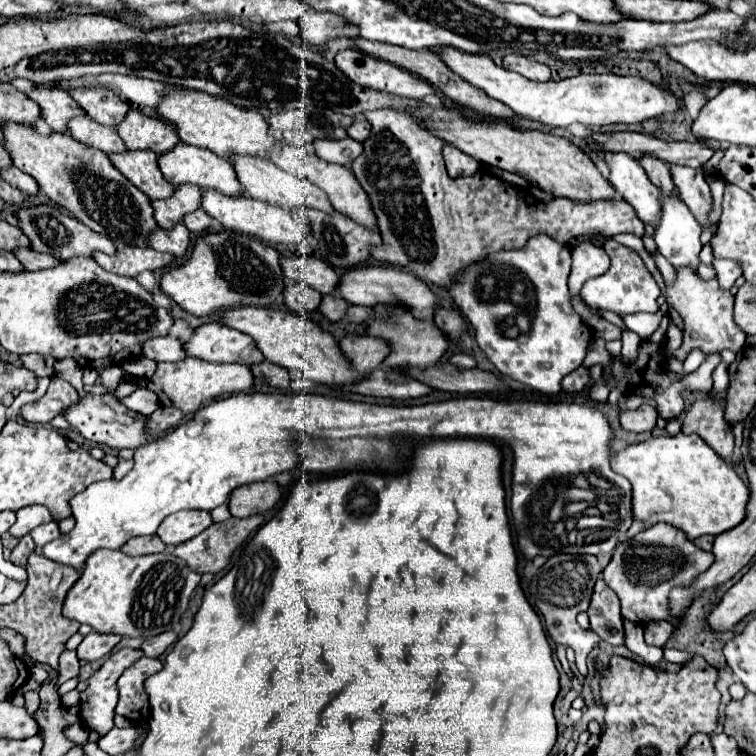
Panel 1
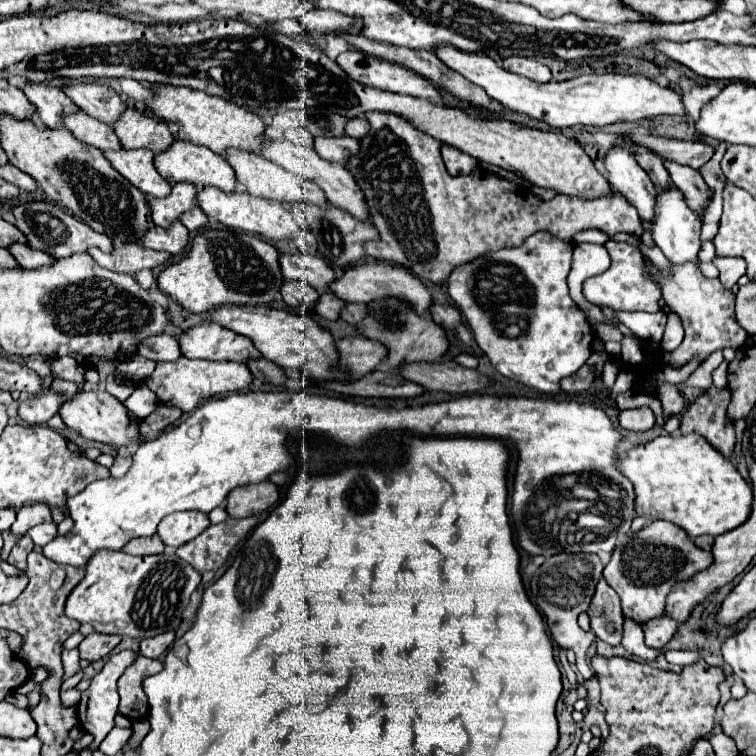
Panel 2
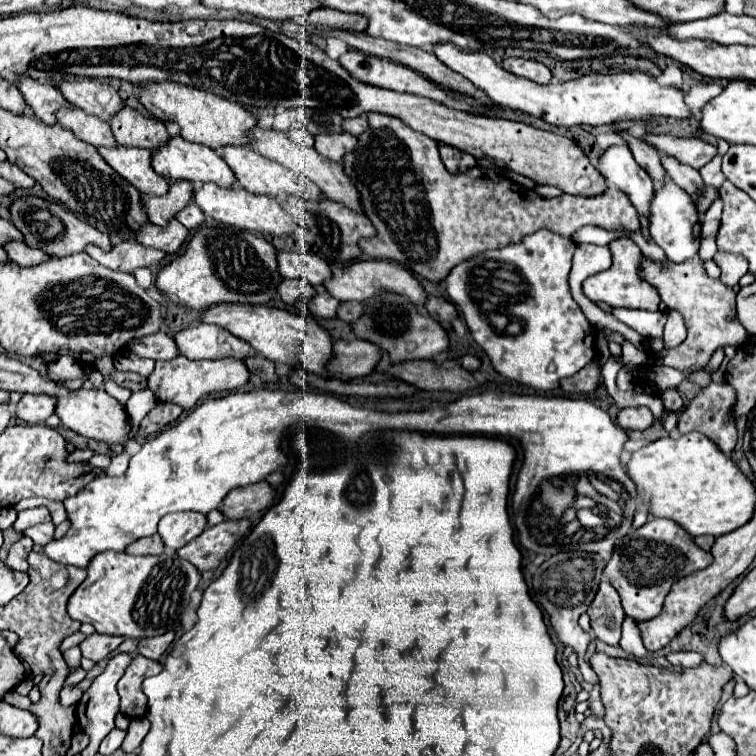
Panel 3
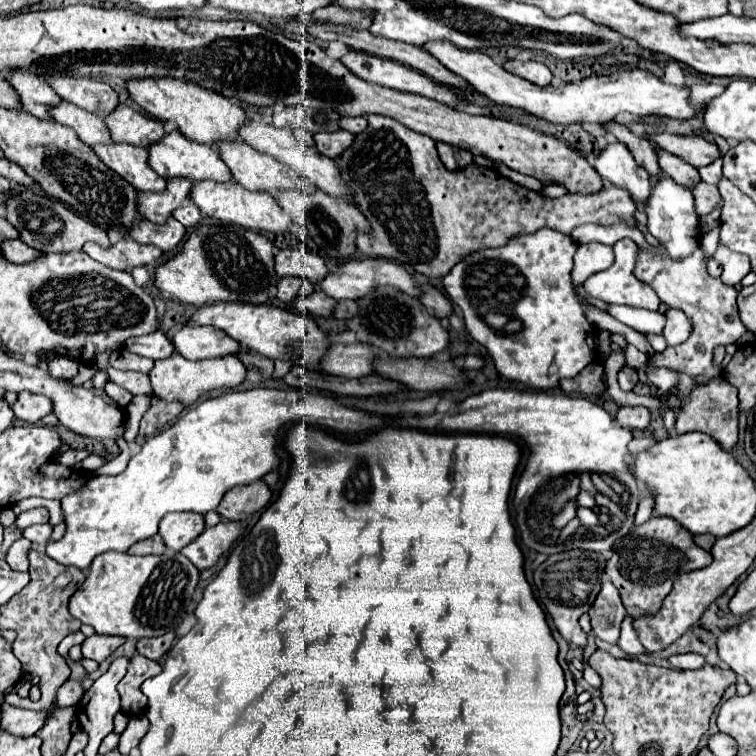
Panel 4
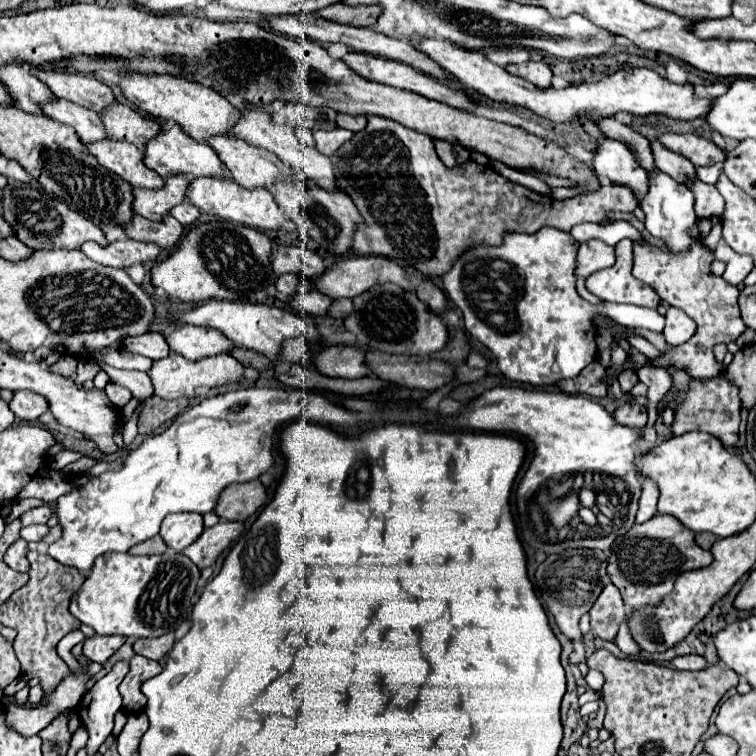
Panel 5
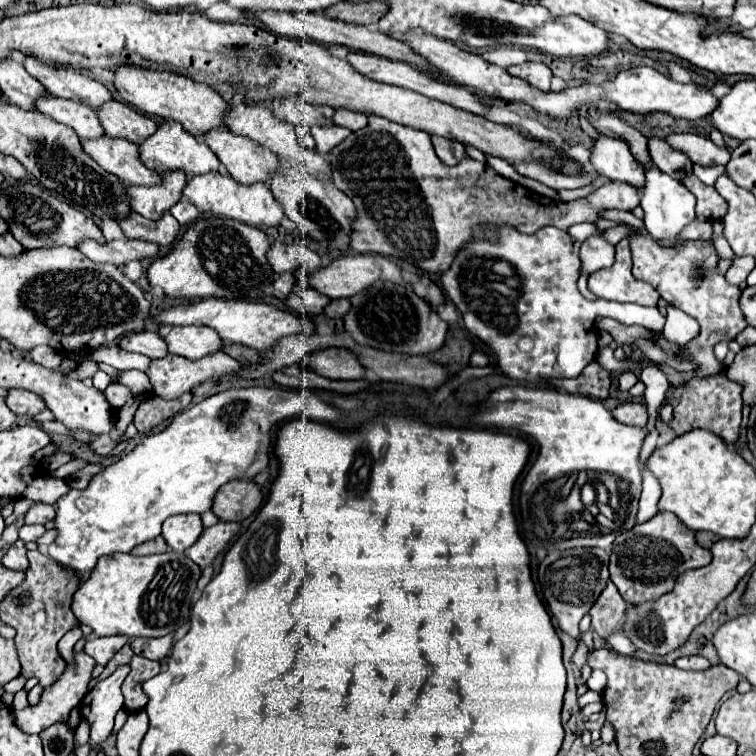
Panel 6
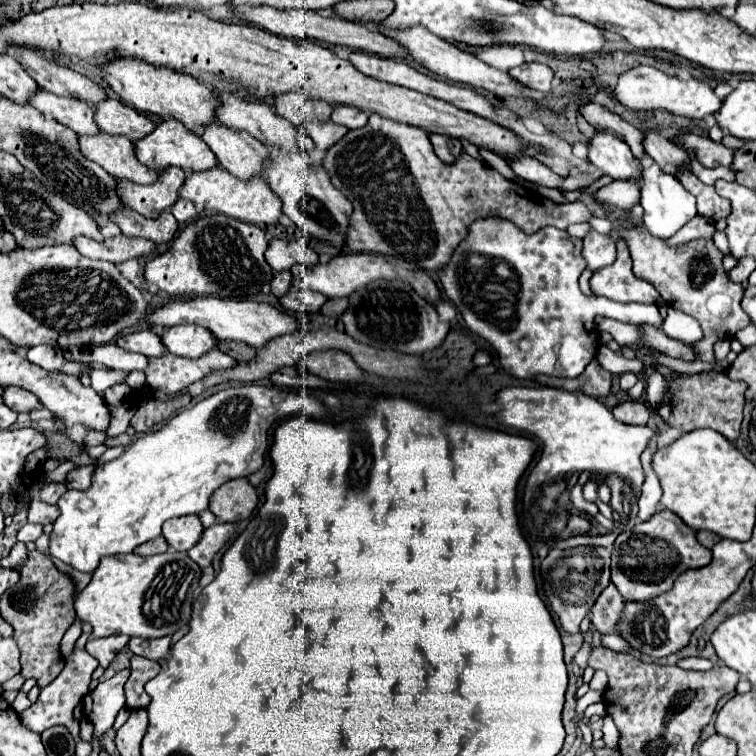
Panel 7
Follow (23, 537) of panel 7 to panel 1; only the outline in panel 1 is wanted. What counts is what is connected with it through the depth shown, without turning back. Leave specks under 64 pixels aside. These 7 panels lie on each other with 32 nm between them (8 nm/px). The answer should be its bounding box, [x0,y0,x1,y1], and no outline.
[30,520,60,546]

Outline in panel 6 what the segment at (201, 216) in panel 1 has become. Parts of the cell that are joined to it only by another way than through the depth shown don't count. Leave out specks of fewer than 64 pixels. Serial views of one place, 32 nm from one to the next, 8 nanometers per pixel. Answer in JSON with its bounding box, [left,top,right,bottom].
[170,200,200,226]

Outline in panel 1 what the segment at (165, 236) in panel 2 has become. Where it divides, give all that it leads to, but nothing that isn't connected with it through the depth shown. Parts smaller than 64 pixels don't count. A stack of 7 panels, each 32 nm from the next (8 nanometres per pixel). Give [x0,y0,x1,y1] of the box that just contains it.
[150,224,190,258]

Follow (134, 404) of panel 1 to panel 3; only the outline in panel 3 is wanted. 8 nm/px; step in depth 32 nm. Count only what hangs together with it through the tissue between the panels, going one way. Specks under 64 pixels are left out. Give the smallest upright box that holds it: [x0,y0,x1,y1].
[125,389,157,438]

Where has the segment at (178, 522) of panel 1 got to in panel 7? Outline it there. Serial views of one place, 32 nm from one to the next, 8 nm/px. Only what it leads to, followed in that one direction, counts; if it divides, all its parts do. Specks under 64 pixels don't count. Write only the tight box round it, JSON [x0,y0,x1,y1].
[162,514,202,552]

